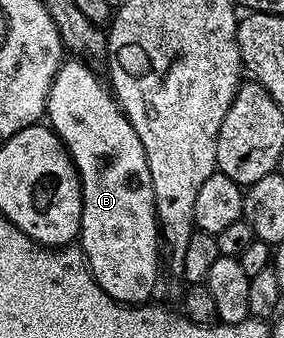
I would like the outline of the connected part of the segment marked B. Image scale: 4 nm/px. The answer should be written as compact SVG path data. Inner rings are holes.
M67 59L60 67L50 87L46 103L45 119L49 127L70 151L72 162L82 179L82 230L80 247L86 257L90 273L96 278L100 290L116 302L135 305L151 299L158 284L158 248L160 249L160 225L154 205L152 174L148 170L148 158L140 142L140 134L118 105L107 81L93 72L95 70L83 59Z

